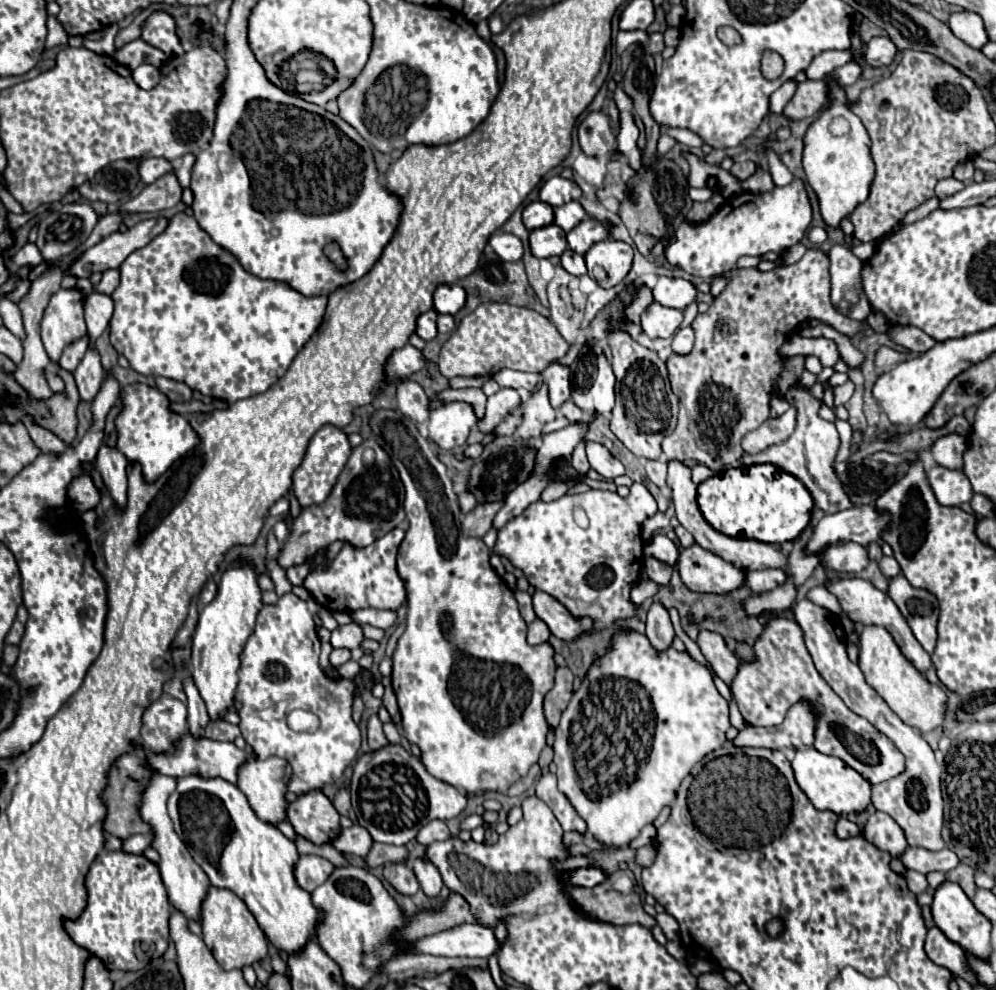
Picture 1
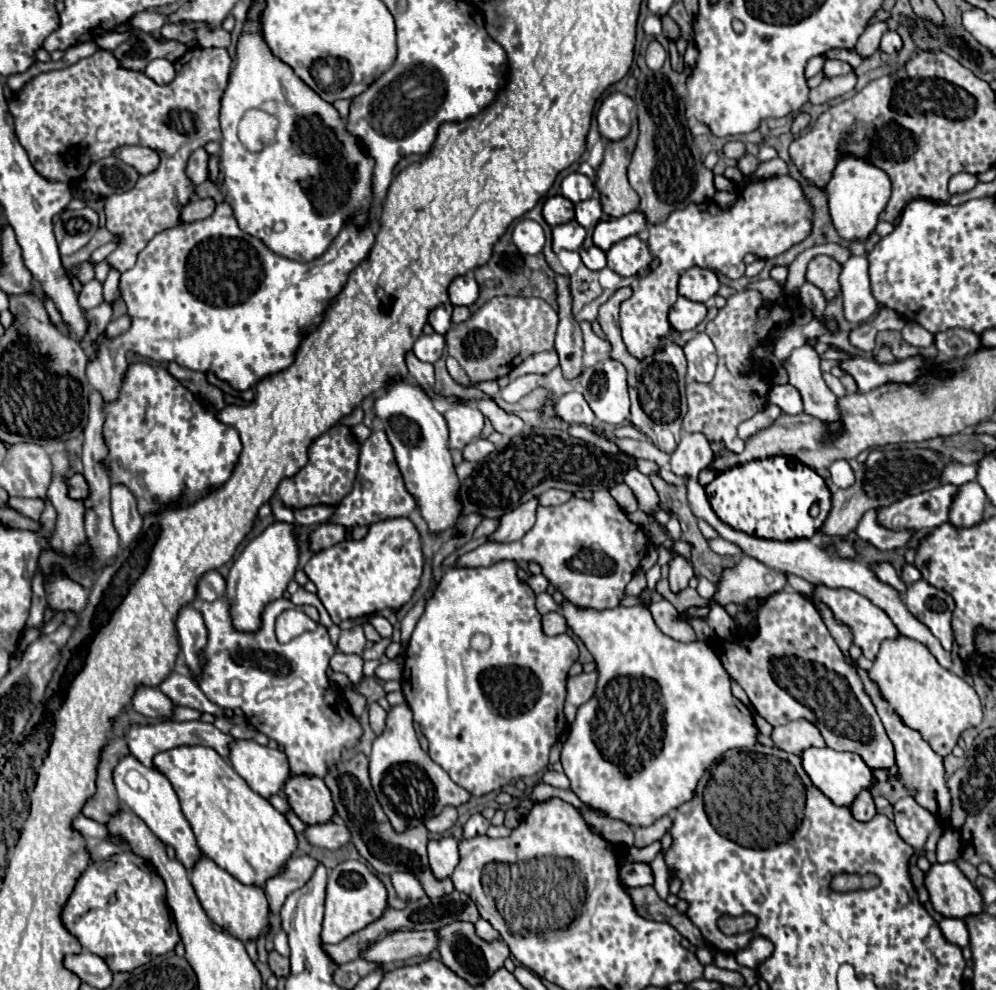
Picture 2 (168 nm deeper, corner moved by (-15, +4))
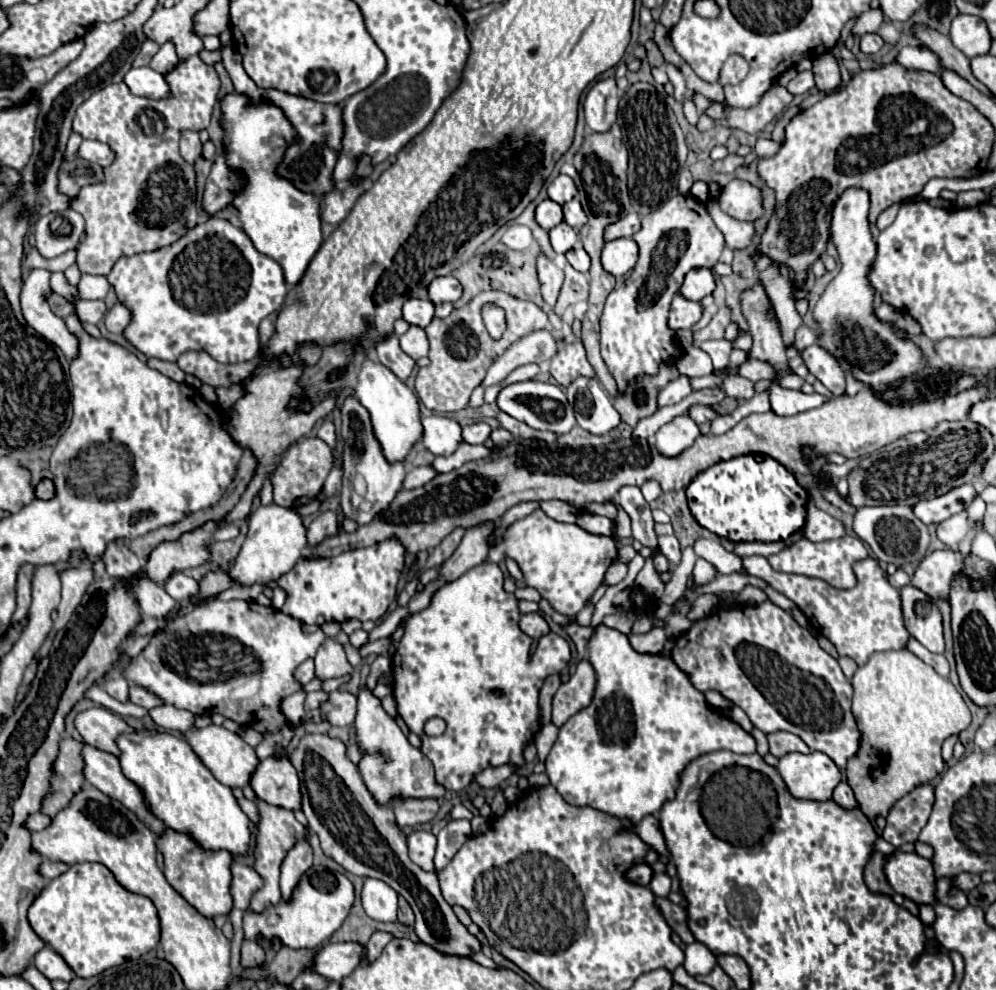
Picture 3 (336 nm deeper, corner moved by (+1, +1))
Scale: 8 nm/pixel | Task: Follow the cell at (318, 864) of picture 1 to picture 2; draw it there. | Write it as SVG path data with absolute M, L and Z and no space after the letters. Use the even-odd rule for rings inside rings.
M312 857L288 859L284 863L284 867L264 883L264 891L268 897L268 911L280 913L286 897L292 891L300 889L300 885L304 885L304 881L308 881L308 877L312 877L312 869L316 869L316 865L318 865L318 861Z

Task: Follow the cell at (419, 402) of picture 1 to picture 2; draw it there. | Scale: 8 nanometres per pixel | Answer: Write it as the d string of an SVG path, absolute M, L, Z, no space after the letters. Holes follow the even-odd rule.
M408 351L408 355L406 355L406 367L408 367L410 377L418 385L434 385L434 367L432 367L432 363L424 363L412 351Z

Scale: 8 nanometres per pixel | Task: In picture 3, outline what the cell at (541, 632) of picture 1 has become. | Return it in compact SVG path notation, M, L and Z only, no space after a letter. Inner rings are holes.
M538 612L522 614L522 618L520 618L520 628L522 628L522 632L526 632L526 634L528 634L530 638L534 638L534 640L538 640L538 638L542 638L542 636L546 636L546 634L550 632L544 616L538 614Z

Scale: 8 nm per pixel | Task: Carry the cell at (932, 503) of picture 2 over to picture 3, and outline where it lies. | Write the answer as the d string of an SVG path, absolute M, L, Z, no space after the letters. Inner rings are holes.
M964 484L960 488L952 488L952 492L946 492L944 496L936 496L936 500L920 500L920 504L912 506L912 512L926 526L940 524L942 520L950 518L952 514L966 510L974 496L976 496L976 490L968 484Z

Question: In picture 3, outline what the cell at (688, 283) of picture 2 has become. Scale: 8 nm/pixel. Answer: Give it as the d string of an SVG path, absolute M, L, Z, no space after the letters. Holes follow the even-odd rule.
M694 268L690 270L686 276L684 276L684 282L680 286L680 294L686 298L686 300L694 300L694 302L700 302L704 296L712 294L714 290L714 276L712 276L712 270L708 268Z

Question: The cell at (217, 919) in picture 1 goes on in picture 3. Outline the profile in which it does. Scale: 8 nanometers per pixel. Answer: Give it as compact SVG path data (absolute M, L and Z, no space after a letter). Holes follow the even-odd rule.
M166 828L164 836L156 840L158 850L164 854L164 876L172 884L172 888L200 912L204 918L214 920L216 916L230 914L232 910L232 894L228 888L232 886L232 854L226 850L206 852L196 846L190 836L174 832Z

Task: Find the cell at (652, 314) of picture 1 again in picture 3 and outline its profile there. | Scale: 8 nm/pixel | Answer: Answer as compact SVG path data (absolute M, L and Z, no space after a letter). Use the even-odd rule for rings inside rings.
M676 294L672 300L672 306L670 306L668 326L672 330L688 330L700 320L700 316L702 316L700 310L702 310L700 302L692 302L692 300L686 300L684 296Z

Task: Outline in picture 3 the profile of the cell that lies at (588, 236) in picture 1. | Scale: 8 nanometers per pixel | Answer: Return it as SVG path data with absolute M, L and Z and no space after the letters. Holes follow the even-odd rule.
M636 212L616 220L616 224L608 224L604 230L604 240L616 240L616 238L630 238L634 232L640 230L640 216Z

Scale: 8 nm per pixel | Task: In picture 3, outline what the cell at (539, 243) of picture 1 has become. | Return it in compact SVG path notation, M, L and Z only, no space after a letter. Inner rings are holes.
M560 222L558 226L554 226L548 232L548 236L550 236L554 252L558 252L558 254L566 254L576 242L576 232L566 222Z

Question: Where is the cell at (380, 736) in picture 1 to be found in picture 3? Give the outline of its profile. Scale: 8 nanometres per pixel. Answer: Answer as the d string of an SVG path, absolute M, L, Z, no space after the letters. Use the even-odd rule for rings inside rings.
M342 690L330 692L330 698L326 704L322 704L314 712L308 712L308 720L312 720L312 718L320 720L322 712L324 712L328 722L334 726L352 726L354 718L356 718L356 702L358 702L356 696L352 696L348 692L342 692Z

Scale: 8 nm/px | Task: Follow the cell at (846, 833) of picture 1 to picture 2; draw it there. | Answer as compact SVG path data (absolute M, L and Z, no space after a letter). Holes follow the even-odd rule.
M862 789L858 793L858 797L852 801L850 805L852 809L852 815L858 819L858 821L870 821L874 815L876 815L876 807L874 807L874 797L868 789Z

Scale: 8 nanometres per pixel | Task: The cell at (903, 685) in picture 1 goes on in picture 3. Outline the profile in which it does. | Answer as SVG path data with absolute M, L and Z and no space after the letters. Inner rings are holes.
M906 648L874 652L870 660L856 670L850 682L854 686L852 714L862 732L862 742L858 754L848 760L846 778L856 794L860 810L868 818L876 818L878 814L886 816L898 798L906 796L916 786L930 782L932 778L942 774L944 762L940 756L940 746L948 736L960 734L964 728L968 728L970 710L948 678L936 674L932 666L922 662Z

